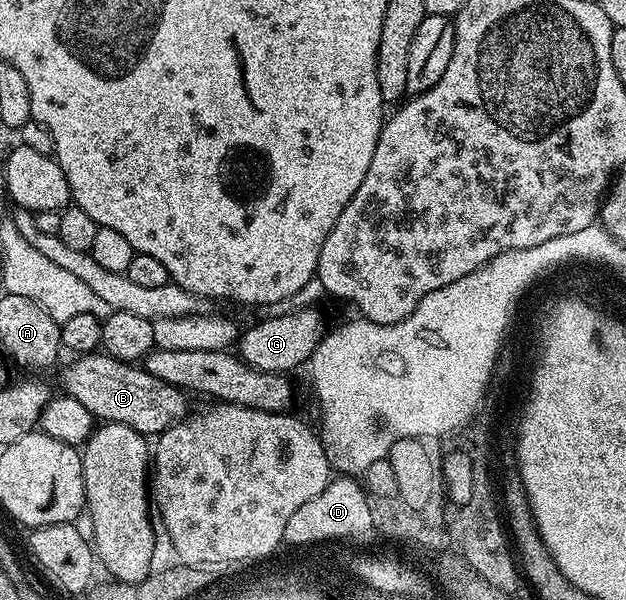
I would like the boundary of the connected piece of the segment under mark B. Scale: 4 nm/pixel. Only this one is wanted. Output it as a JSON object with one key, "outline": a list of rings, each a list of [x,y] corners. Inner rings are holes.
{"outline":[[[105,353],[80,355],[73,361],[75,363],[62,375],[61,390],[71,395],[76,401],[80,401],[80,405],[84,405],[84,409],[88,409],[88,413],[92,413],[95,420],[102,423],[128,425],[128,429],[136,429],[136,433],[147,437],[157,437],[169,429],[173,423],[179,423],[186,418],[188,414],[187,392],[168,385],[168,381],[160,381],[160,377],[152,377],[152,373],[148,373],[145,366],[125,363]]]}

